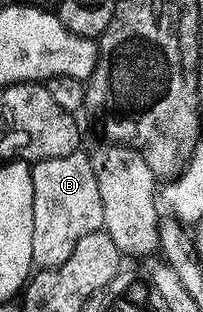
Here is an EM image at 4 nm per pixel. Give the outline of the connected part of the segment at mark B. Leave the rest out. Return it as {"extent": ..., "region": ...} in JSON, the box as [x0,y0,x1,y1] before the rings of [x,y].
{"extent":[30,151,104,270],"region":[[[77,151],[35,162],[31,171],[34,183],[34,235],[30,242],[32,263],[37,270],[53,269],[70,259],[74,247],[85,235],[104,228],[102,195],[87,152]]]}

